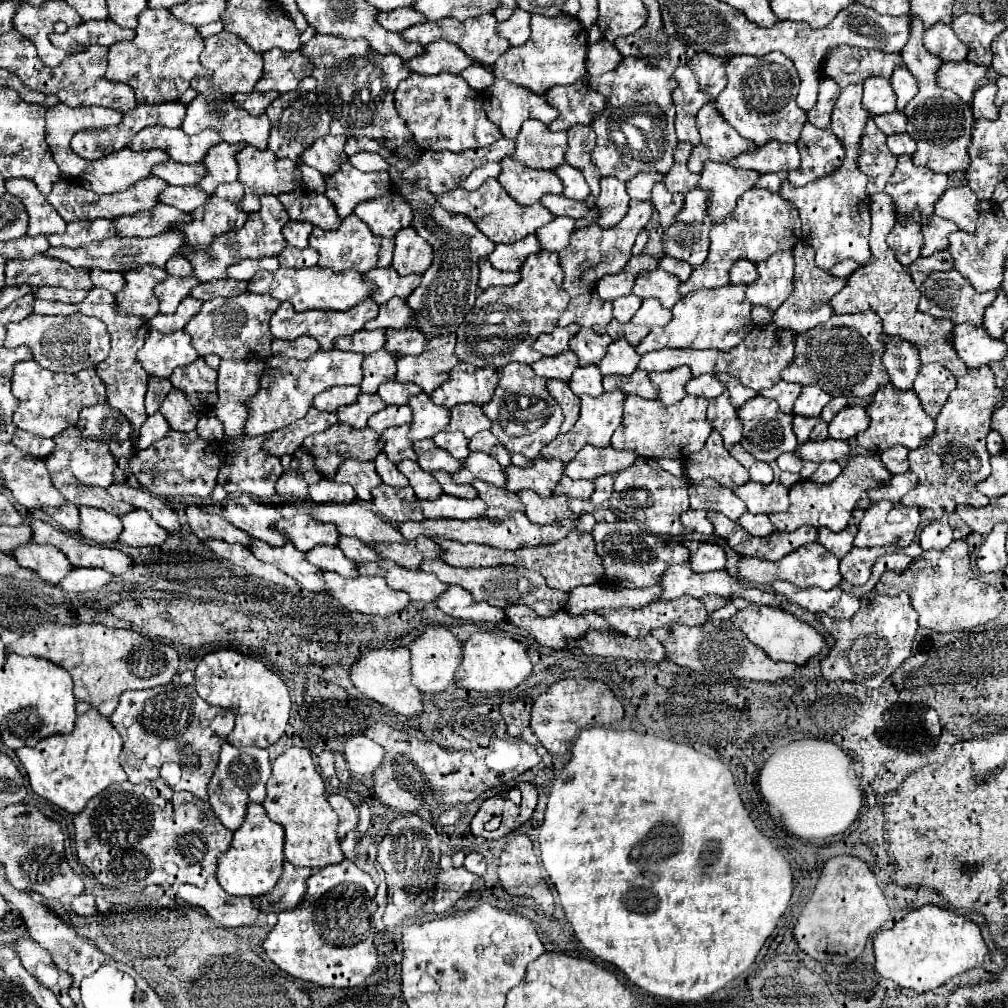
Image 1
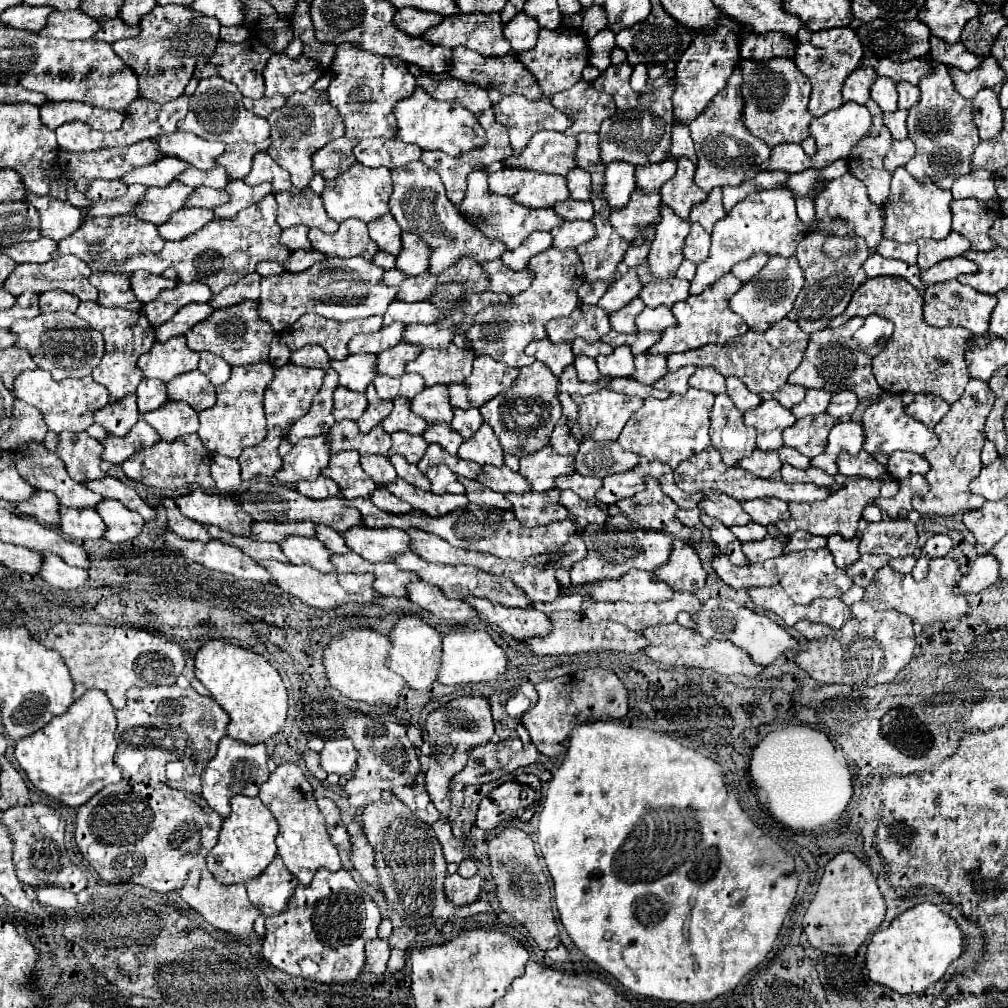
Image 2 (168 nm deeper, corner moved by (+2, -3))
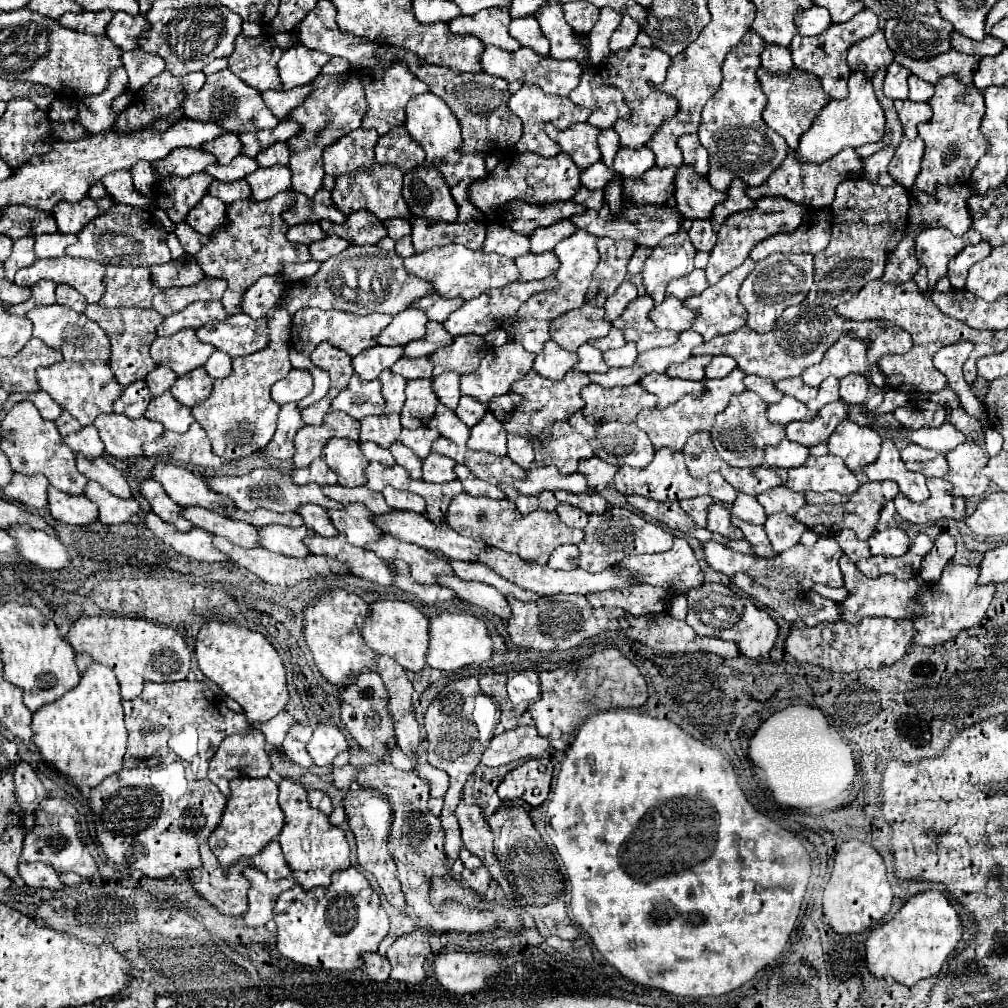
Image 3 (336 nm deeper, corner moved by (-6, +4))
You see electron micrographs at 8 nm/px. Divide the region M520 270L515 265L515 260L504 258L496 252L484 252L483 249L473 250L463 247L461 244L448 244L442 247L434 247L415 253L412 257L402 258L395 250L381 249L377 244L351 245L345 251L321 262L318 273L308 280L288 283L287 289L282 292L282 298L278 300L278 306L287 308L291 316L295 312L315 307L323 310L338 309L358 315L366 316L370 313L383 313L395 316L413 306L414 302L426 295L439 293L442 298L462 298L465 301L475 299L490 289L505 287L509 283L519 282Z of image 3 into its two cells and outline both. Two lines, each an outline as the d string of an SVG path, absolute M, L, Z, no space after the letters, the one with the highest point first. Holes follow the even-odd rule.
M350 244L339 255L321 262L320 270L314 277L308 280L288 283L287 289L282 292L282 298L278 300L277 308L284 305L289 310L291 316L294 316L296 311L306 307L315 307L323 310L338 309L339 311L358 313L358 315L362 316L370 315L370 313L383 313L395 316L397 313L411 308L414 302L426 298L426 295L433 293L435 293L433 284L423 281L417 275L409 273L405 268L404 258L395 250L386 251L378 247L377 244Z
M448 244L415 253L412 257L404 258L404 263L409 273L432 283L435 293L439 293L442 298L462 298L468 301L485 291L505 287L520 279L520 270L515 260L504 258L496 252L484 252L483 249L467 249L461 244Z

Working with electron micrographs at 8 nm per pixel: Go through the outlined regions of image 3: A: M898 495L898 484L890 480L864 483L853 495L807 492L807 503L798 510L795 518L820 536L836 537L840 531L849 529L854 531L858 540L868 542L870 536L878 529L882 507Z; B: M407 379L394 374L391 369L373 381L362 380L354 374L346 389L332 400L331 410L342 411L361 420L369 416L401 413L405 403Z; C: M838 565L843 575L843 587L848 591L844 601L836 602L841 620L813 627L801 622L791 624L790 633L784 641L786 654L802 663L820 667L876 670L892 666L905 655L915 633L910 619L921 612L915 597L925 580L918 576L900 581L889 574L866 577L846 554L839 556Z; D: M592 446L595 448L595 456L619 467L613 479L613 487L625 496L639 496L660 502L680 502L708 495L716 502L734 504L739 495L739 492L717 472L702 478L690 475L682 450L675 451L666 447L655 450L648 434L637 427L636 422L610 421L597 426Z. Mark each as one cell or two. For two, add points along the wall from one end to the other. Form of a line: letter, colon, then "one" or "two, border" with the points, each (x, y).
A: one
B: two, border (377, 377), (380, 382), (380, 394), (384, 400), (384, 413)
C: two, border (909, 619), (906, 617), (865, 616), (857, 622), (841, 620)
D: two, border (655, 450), (653, 459), (646, 466), (638, 467), (623, 464), (619, 468)

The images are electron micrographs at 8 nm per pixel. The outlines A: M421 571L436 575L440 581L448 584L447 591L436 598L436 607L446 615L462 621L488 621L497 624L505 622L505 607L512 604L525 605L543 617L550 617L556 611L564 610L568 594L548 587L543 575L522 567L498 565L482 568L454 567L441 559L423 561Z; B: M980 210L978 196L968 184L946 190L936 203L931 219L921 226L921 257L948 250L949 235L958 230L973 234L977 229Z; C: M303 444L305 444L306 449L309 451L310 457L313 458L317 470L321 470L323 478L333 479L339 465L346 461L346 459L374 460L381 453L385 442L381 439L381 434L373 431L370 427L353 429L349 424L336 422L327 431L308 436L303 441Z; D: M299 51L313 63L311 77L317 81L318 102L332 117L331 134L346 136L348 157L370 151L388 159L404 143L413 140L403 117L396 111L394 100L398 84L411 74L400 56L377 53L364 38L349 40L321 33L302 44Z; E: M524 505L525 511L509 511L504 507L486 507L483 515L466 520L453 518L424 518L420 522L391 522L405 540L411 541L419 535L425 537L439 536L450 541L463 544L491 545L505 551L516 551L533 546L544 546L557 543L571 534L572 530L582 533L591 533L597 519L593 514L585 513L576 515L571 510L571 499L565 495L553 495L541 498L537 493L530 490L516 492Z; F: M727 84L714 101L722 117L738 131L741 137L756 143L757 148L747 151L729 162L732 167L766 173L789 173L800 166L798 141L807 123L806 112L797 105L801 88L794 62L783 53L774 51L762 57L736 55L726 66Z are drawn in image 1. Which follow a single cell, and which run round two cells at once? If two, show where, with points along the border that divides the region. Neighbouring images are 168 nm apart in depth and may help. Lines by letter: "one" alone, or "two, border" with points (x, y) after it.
A: two, border (448, 585), (459, 585), (478, 601), (485, 600), (502, 609)
B: two, border (934, 214), (951, 220), (959, 229)
C: one
D: two, border (347, 138), (350, 136), (368, 136), (394, 152)
E: two, border (522, 512), (538, 524), (548, 524), (559, 521), (562, 518), (576, 516)
F: two, border (794, 144), (783, 143), (773, 139), (757, 146)

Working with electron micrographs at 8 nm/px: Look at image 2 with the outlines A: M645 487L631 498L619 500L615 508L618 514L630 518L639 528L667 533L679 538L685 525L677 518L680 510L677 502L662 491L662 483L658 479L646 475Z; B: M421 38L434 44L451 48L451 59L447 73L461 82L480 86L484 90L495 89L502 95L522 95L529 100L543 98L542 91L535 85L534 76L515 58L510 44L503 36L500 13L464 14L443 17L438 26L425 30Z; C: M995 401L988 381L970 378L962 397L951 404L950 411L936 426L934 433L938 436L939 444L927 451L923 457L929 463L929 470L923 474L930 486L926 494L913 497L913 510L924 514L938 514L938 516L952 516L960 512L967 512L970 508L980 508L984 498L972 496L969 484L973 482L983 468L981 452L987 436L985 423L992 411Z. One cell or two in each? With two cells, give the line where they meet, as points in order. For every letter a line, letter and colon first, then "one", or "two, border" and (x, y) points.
A: one
B: two, border (451, 49), (454, 46), (461, 45), (473, 49), (482, 55), (497, 57), (512, 53)
C: one

